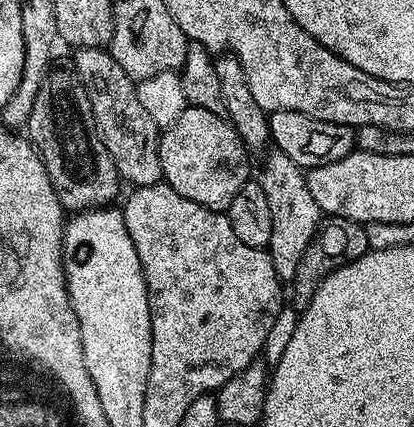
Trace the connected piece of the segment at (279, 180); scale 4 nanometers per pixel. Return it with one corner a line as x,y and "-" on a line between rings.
275,149
269,150
264,157
264,168
258,175
258,182
270,204
270,241
266,250
270,261
274,261
274,271
278,273
280,280
291,281
296,278
302,253
306,253
306,245
310,245
310,241
316,236
316,230
322,222
322,212
318,205
314,205
314,197
310,197
310,189
304,180
305,168
290,161
286,153

